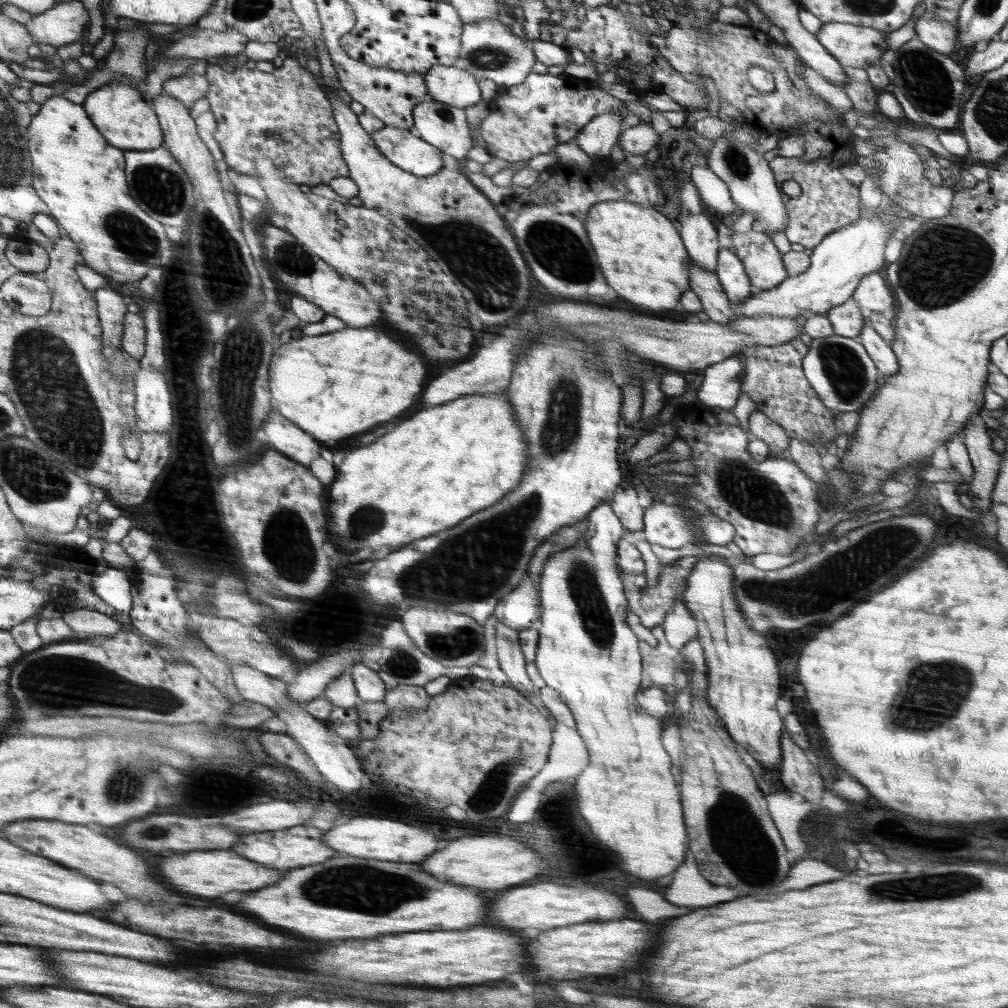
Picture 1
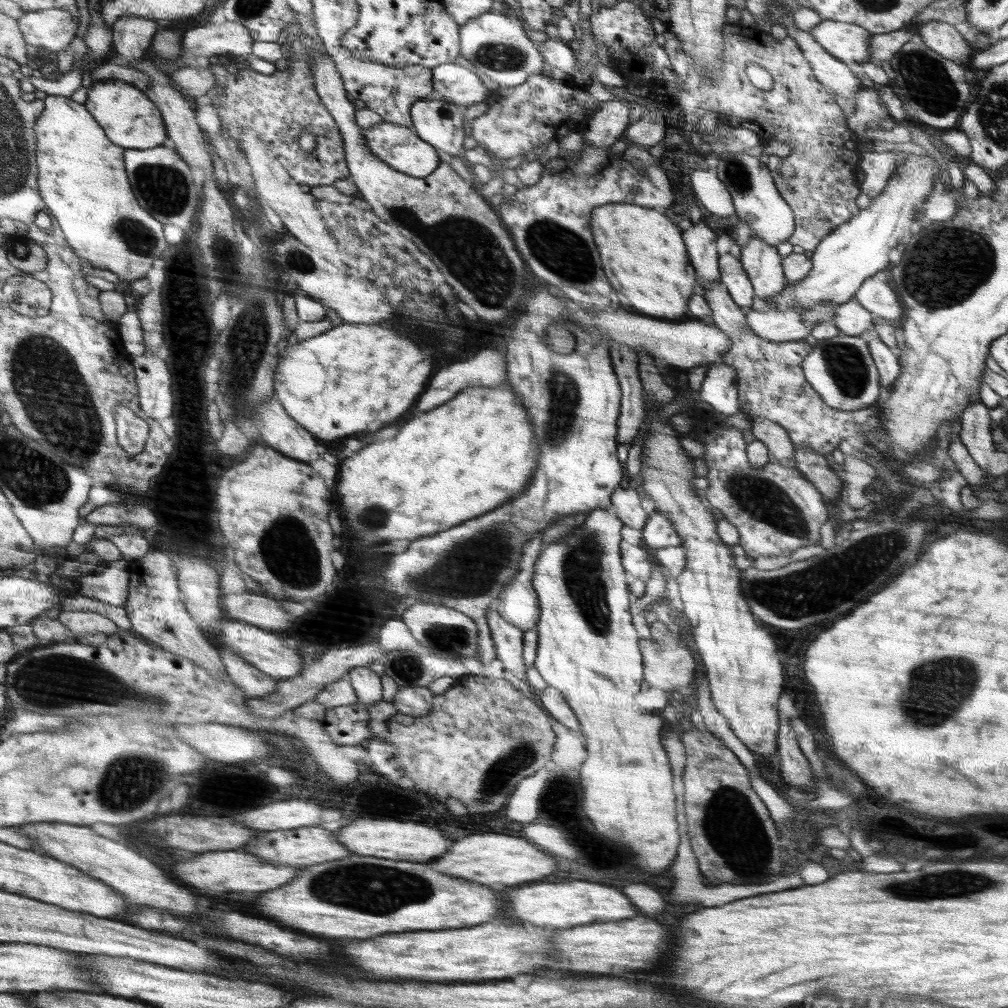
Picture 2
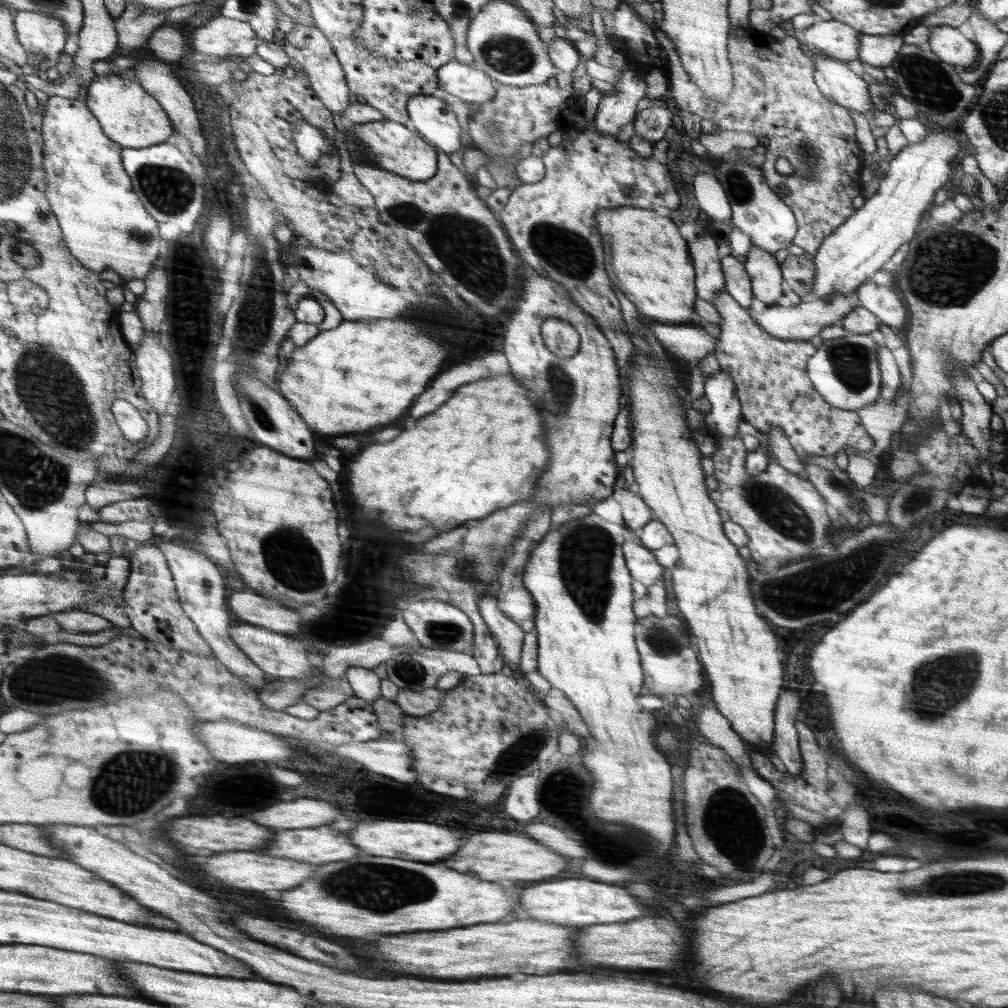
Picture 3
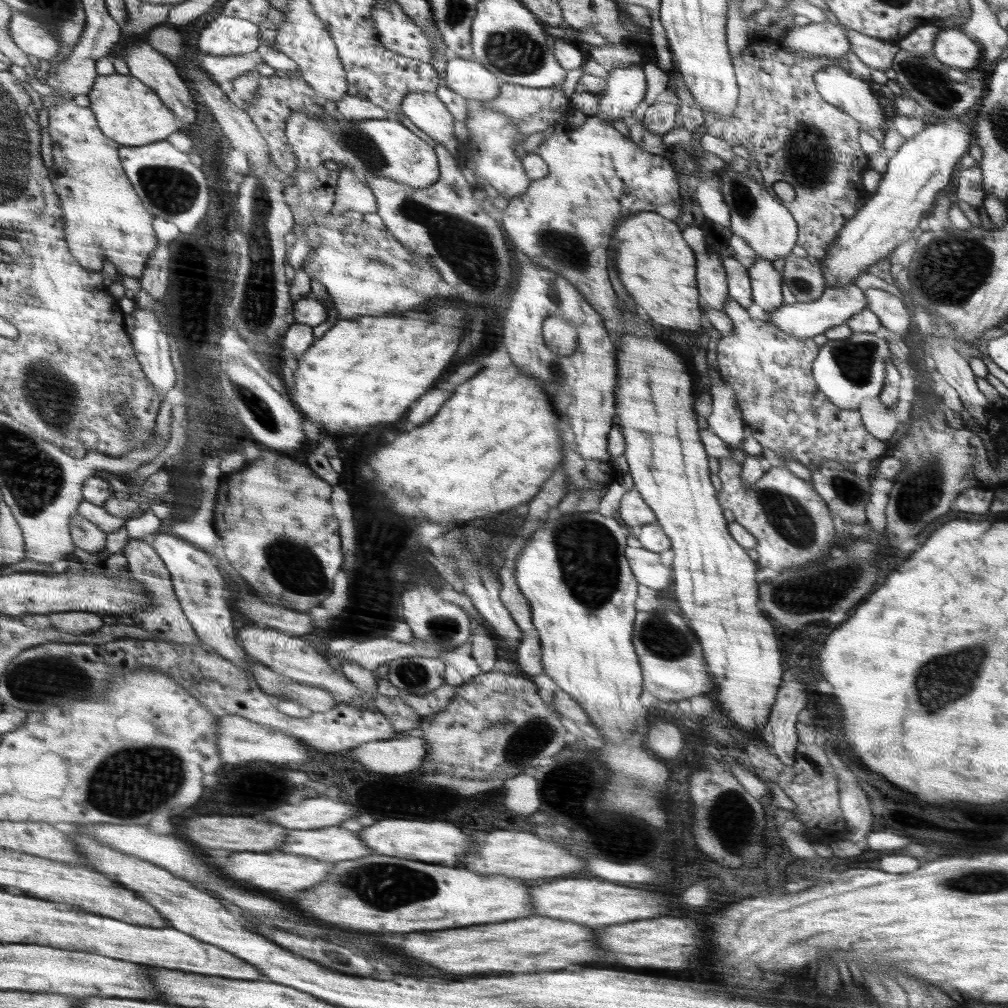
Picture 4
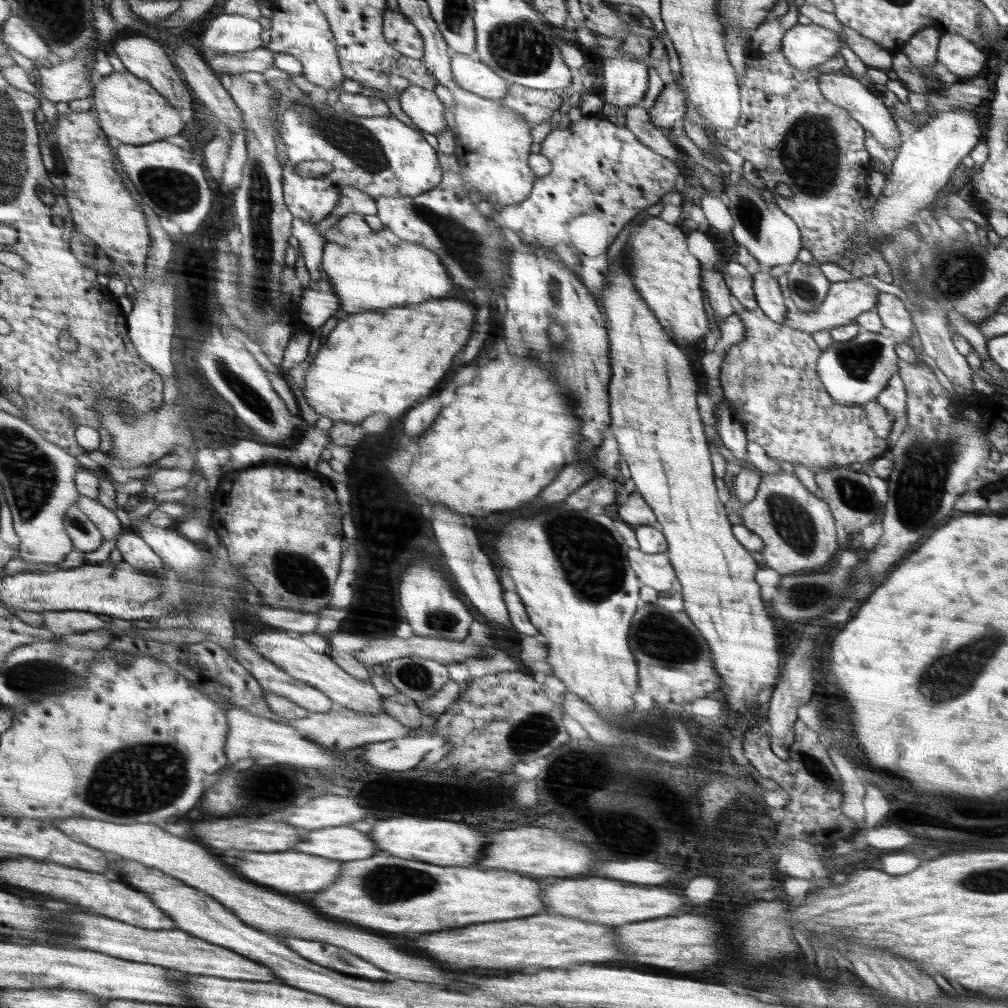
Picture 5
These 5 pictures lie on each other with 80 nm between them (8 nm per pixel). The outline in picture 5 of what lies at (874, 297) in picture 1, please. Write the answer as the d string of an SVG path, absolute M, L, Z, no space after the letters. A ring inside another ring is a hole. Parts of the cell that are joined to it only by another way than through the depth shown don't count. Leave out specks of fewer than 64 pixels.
M881 292L877 294L877 301L873 308L881 318L882 326L886 326L895 334L911 338L913 333L912 316L904 307L904 302L895 295Z

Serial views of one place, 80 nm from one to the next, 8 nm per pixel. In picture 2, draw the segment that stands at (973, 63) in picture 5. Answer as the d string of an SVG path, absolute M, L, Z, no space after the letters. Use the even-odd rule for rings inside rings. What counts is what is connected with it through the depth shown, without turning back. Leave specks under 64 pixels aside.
M940 21L925 22L919 25L919 35L926 46L945 59L960 64L972 59L972 47L954 25Z

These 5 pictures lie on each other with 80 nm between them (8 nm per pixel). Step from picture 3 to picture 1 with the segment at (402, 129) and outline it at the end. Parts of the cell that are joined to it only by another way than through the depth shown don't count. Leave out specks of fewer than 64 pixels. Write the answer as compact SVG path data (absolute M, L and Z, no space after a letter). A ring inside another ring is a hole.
M384 126L382 131L378 130L371 135L372 142L380 149L383 156L398 165L404 172L410 172L419 177L436 175L442 169L442 151L428 141L420 140L412 136L410 131L396 127Z

